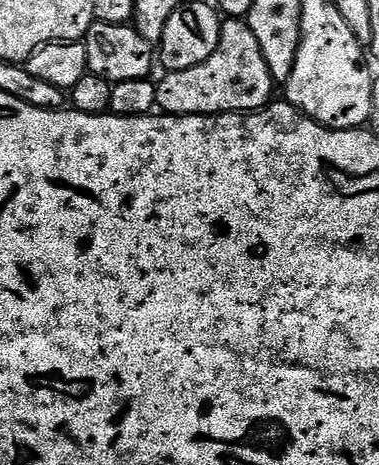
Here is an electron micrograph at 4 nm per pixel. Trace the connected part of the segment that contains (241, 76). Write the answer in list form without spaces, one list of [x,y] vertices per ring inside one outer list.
[[[229,18],[221,25],[219,46],[207,62],[199,62],[199,66],[191,66],[191,70],[182,72],[165,72],[162,80],[156,81],[157,108],[171,116],[219,116],[222,114],[248,114],[258,111],[270,103],[275,81],[269,73],[267,62],[263,58],[263,50],[259,50],[259,42],[255,42],[255,34],[251,34],[248,23],[241,18]]]

